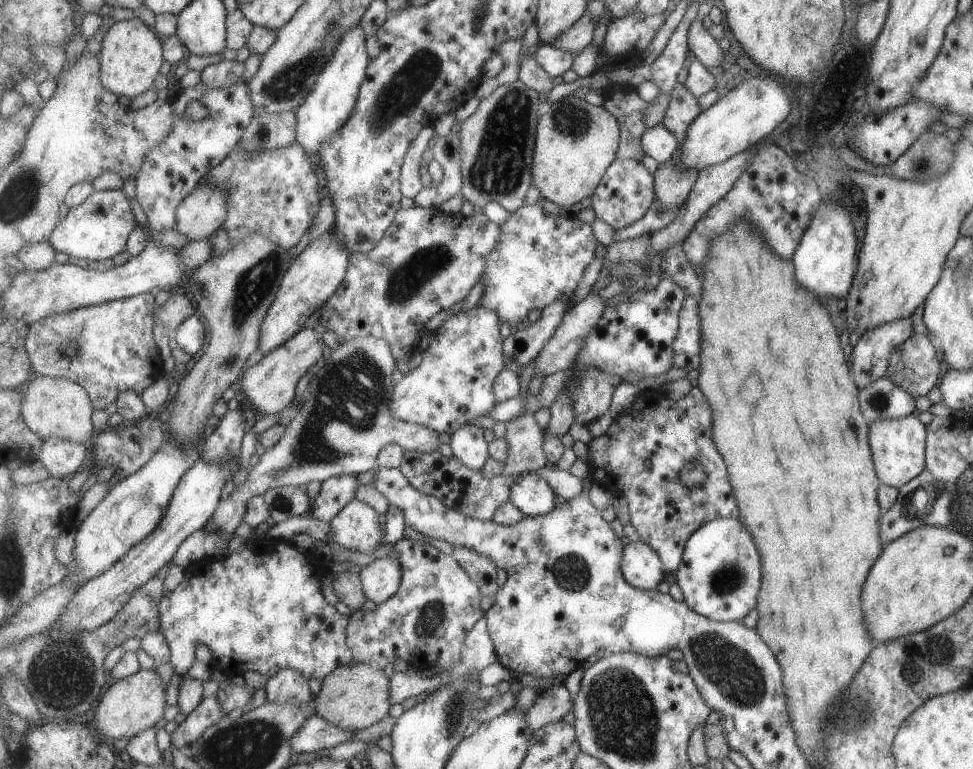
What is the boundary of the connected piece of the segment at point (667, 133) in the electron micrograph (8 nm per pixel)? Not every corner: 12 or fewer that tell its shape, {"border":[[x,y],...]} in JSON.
{"border":[[660,123],[642,139],[647,156],[664,164],[679,151],[679,140]]}

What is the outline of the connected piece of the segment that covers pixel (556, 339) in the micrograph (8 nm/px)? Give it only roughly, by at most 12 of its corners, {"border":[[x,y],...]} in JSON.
{"border":[[605,300],[571,306],[534,361],[545,377],[573,366]]}

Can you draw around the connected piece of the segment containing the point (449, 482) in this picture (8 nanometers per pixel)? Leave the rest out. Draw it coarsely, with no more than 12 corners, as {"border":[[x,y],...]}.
{"border":[[406,450],[411,485],[485,522],[523,473],[485,476],[457,456]]}

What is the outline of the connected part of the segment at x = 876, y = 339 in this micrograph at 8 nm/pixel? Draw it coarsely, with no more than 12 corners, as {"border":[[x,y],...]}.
{"border":[[907,316],[861,334],[849,354],[859,388],[884,377],[909,338]]}

